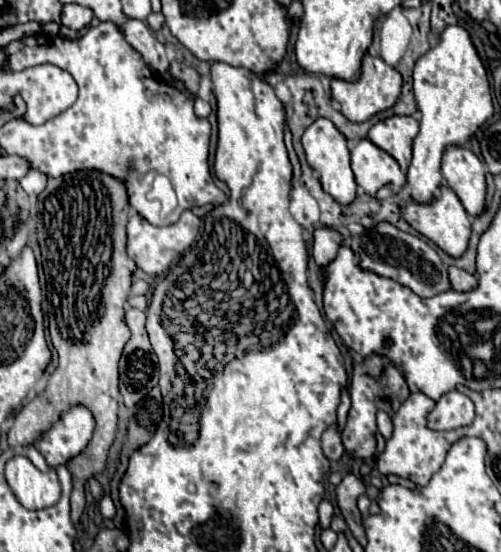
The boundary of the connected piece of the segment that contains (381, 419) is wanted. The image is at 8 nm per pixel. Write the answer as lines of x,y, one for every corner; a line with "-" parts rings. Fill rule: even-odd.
379,412
379,414
377,414
377,426
379,426
379,434
381,434
385,440
389,440
391,434
393,434
393,422
391,422
389,414

